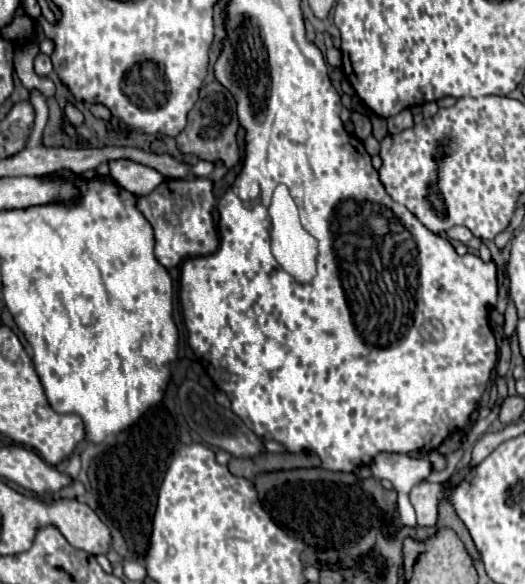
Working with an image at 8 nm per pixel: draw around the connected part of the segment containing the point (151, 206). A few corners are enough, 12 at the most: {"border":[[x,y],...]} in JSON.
{"border":[[166,178],[136,208],[164,268],[218,248],[208,178]]}

